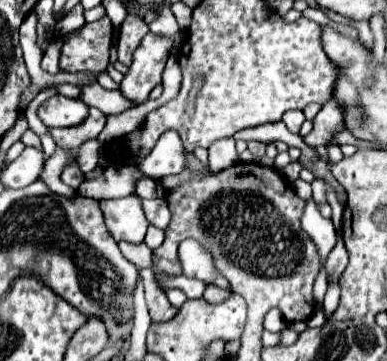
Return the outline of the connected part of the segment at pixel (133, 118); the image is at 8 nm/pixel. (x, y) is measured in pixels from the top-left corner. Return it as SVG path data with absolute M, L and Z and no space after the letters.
M155 99L155 101L141 103L139 107L127 109L123 113L119 113L119 115L109 115L103 131L99 133L99 141L101 143L111 143L113 139L119 139L119 137L127 135L129 131L133 131L137 127L137 123L141 123L145 119L147 111L153 111L157 107L159 107L159 103Z

